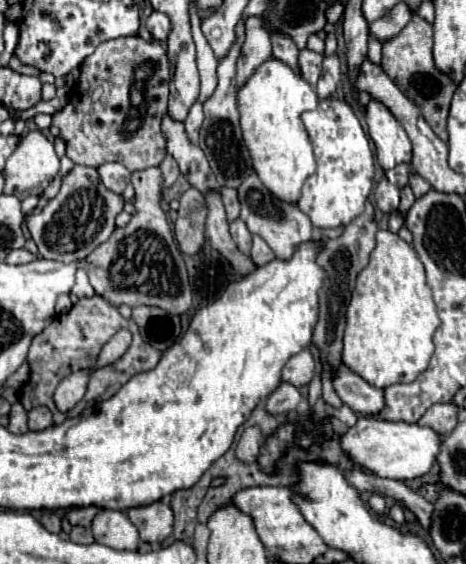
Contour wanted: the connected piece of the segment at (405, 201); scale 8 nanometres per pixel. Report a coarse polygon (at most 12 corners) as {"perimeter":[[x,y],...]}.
{"perimeter":[[410,187],[400,193],[398,213],[406,219],[408,209],[414,205]]}

